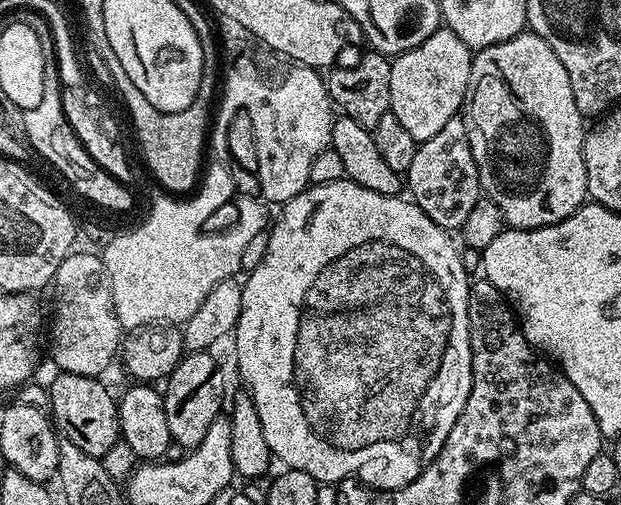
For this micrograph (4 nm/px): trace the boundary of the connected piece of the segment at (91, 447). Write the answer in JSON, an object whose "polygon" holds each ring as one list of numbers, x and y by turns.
{"polygon":[[61,371,46,396,52,403,50,416,59,435,65,436,87,454,104,457,121,439,120,410,115,395,108,393,103,379]]}

